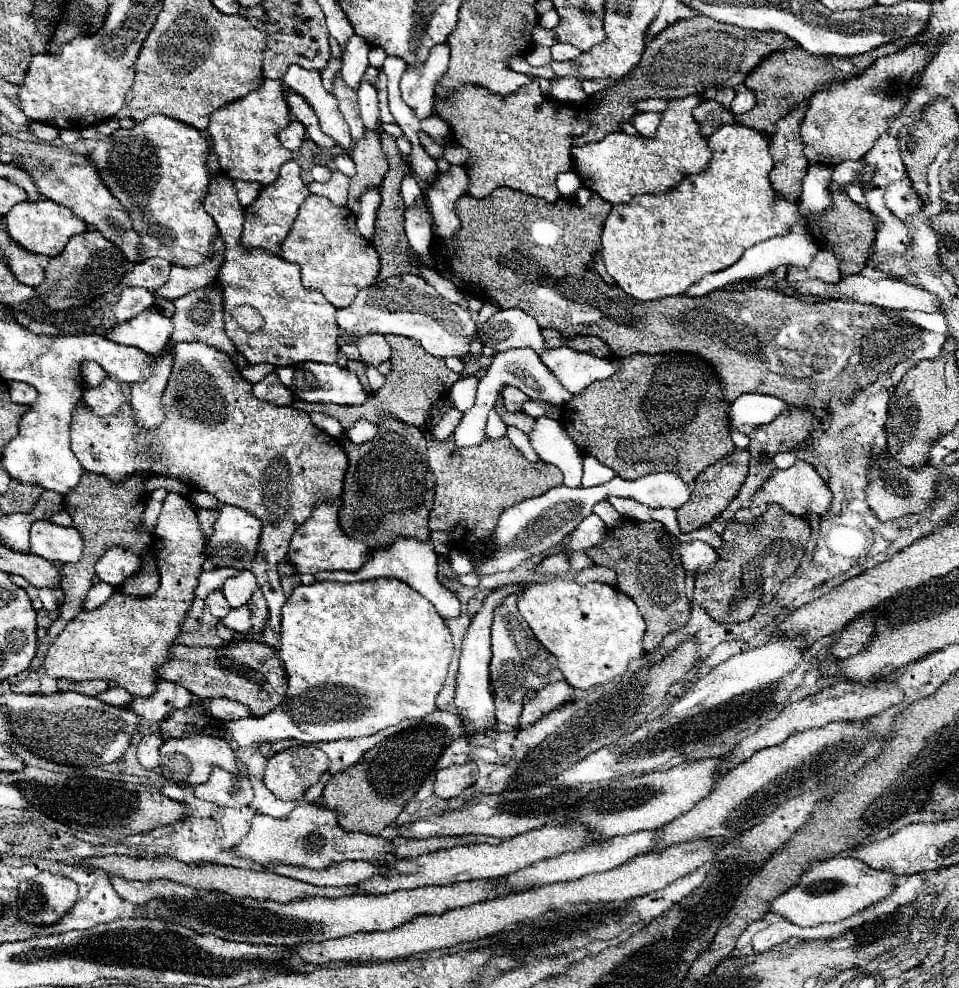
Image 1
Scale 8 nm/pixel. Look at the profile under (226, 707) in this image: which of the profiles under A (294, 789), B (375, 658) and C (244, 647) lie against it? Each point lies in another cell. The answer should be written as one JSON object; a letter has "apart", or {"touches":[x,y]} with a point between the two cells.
{"A":"apart","B":{"touches":[233,720]},"C":{"touches":[233,700]}}

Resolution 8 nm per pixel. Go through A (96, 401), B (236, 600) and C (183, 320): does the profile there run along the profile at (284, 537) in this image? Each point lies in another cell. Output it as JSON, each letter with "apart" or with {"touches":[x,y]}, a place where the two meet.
{"A":{"touches":[99,415]},"B":{"touches":[254,577]},"C":{"touches":[204,343]}}

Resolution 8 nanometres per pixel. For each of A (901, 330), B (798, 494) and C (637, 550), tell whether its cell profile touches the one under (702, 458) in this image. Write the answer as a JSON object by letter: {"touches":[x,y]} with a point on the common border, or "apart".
{"A":{"touches":[688,352]},"B":"apart","C":"apart"}

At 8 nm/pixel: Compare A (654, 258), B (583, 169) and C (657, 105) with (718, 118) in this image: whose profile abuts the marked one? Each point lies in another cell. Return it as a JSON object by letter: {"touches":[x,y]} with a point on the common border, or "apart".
{"A":{"touches":[719,128]},"B":{"touches":[696,120]},"C":"apart"}

